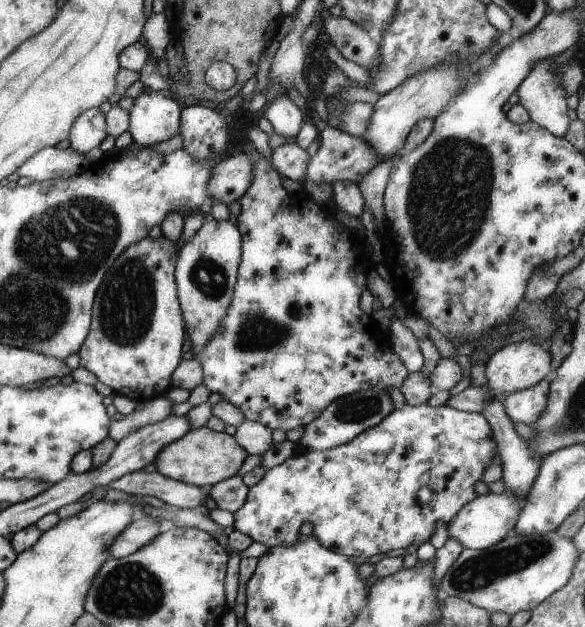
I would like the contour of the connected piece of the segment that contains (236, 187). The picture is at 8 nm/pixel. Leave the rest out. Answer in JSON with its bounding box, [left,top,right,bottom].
[207,153,251,203]

